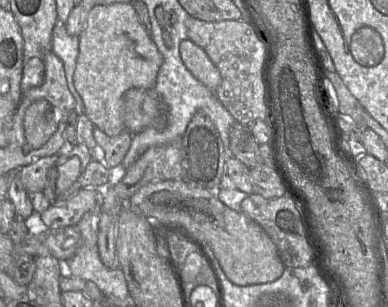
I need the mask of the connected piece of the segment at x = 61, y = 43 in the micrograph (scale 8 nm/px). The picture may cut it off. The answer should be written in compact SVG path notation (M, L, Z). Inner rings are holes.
M58 23L52 32L51 50L62 61L69 91L77 104L78 115L83 114L84 103L74 86L74 73L79 53L79 37L69 35L65 24Z

